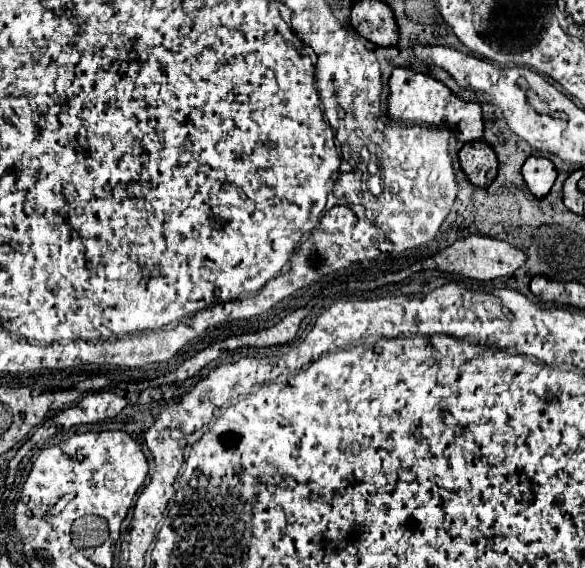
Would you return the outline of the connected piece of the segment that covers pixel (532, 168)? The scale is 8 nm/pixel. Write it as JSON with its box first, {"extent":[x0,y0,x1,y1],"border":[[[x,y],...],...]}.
{"extent":[522,157,556,197],"border":[[[528,157],[522,167],[524,181],[536,197],[546,197],[556,181],[556,167],[546,157]]]}

